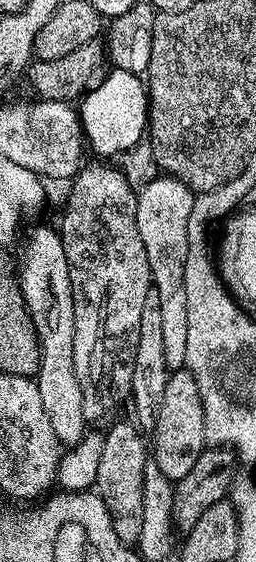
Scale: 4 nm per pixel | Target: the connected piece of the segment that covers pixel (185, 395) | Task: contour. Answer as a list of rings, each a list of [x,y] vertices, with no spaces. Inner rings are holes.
[[[185,368],[169,373],[166,392],[162,392],[160,405],[156,407],[156,424],[150,430],[150,458],[175,484],[194,468],[194,460],[206,448],[206,416],[202,408],[202,396],[198,384],[194,384],[191,370]]]

